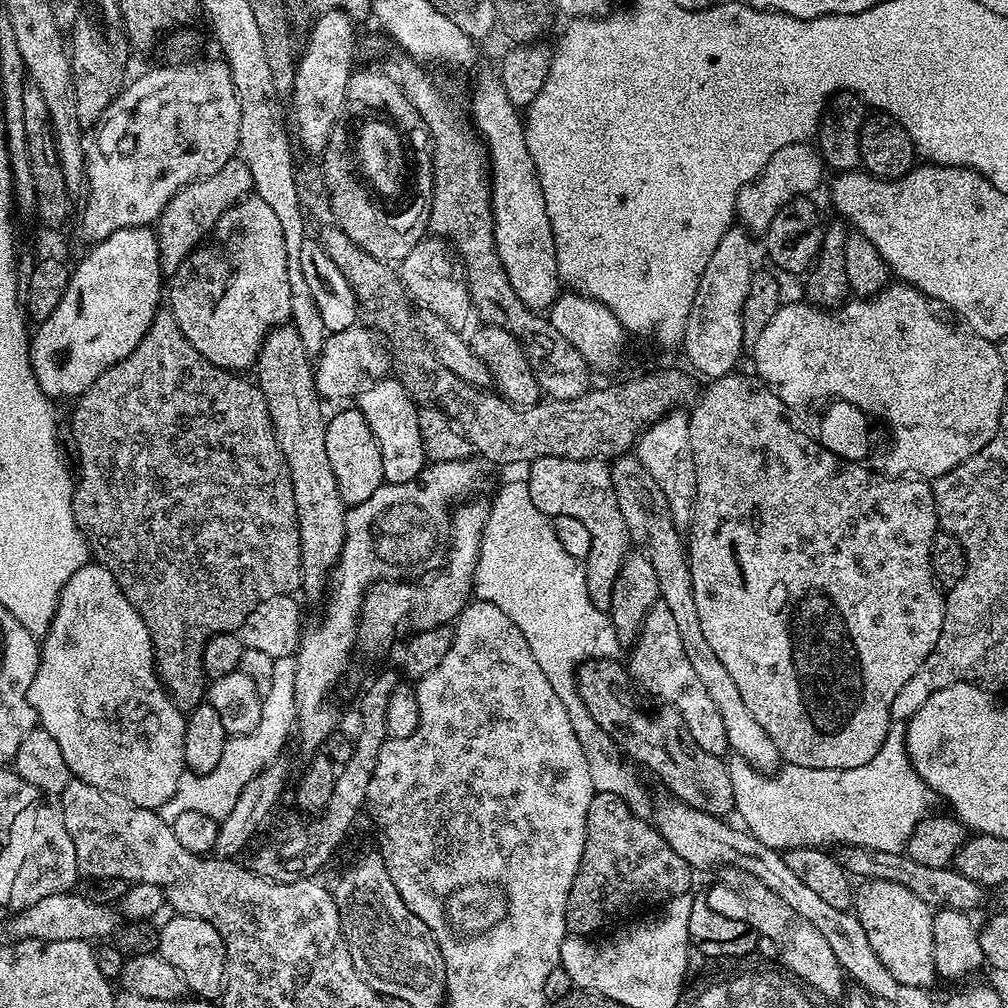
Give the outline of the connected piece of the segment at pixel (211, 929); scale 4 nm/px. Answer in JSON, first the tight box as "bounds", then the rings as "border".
{"bounds":[158,914,228,1001],"border":[[[172,914],[164,925],[159,925],[158,931],[158,953],[182,974],[187,991],[206,1000],[219,1001],[224,995],[224,967],[228,961],[222,934],[218,934],[215,926],[202,918],[179,914]]]}

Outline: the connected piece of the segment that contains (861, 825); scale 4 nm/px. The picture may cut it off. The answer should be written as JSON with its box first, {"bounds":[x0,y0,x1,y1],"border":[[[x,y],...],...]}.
{"bounds":[727,723,934,852],"border":[[[893,723],[878,754],[874,754],[870,762],[853,768],[807,768],[785,763],[775,774],[769,774],[758,771],[745,760],[729,759],[727,766],[730,786],[734,786],[735,815],[744,819],[743,827],[747,831],[777,850],[818,848],[828,846],[831,840],[845,840],[843,843],[848,846],[899,852],[907,845],[914,826],[929,815],[931,808],[928,807],[934,801],[932,789],[916,773],[908,756],[908,747],[904,745],[905,731],[903,723]]]}

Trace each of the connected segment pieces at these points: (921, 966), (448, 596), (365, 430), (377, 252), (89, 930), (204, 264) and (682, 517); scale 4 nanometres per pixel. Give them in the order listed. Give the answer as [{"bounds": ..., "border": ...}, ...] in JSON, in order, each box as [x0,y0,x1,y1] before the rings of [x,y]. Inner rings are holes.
[{"bounds":[854,879,938,989],"border":[[[865,879],[861,884],[864,885],[861,888],[857,887],[854,892],[854,913],[866,930],[874,952],[899,982],[906,983],[907,986],[931,989],[931,984],[937,983],[938,980],[934,964],[934,922],[932,921],[934,909],[926,902],[922,902],[918,894],[906,890],[906,886],[898,886],[898,882]]]},{"bounds":[358,498,489,652],"border":[[[468,498],[455,505],[450,516],[450,543],[447,545],[448,561],[444,568],[424,576],[411,584],[408,580],[384,578],[369,588],[360,608],[358,636],[362,648],[368,652],[380,652],[404,627],[413,633],[425,632],[443,624],[451,625],[460,611],[469,604],[474,592],[476,565],[480,561],[480,540],[488,522],[489,501]]]},{"bounds":[326,407,385,505],"border":[[[359,407],[344,408],[333,416],[331,413],[326,426],[326,455],[330,457],[330,466],[345,505],[366,502],[366,498],[370,498],[370,494],[374,494],[374,490],[385,483],[380,447]]]},{"bounds":[320,133,430,262],"border":[[[332,133],[327,143],[323,145],[320,165],[323,170],[323,181],[326,182],[326,190],[330,194],[330,210],[334,210],[334,218],[342,230],[350,237],[350,242],[362,246],[366,254],[374,254],[374,258],[385,262],[399,262],[414,250],[416,241],[425,235],[428,223],[428,210],[430,200],[427,195],[412,200],[401,212],[391,216],[384,212],[377,220],[372,220],[372,204],[362,197],[356,196],[356,188],[365,187],[363,180],[354,172],[350,162],[350,144],[342,144],[339,133]]]},{"bounds":[8,891,118,942],"border":[[[75,891],[50,894],[50,898],[42,898],[42,902],[15,913],[8,924],[9,937],[18,940],[49,940],[50,942],[63,940],[100,942],[111,937],[118,927],[117,913],[109,905],[94,902],[87,895],[76,895]]]},{"bounds":[166,194,292,369],"border":[[[249,194],[229,206],[220,215],[207,239],[185,256],[169,280],[172,281],[166,284],[166,304],[172,316],[194,348],[219,368],[251,369],[269,331],[289,323],[292,314],[286,238],[282,238],[282,226],[274,210],[270,210],[270,206],[266,206],[266,202],[255,194]]]},{"bounds":[634,410,696,529],"border":[[[672,410],[661,416],[655,424],[649,424],[634,445],[634,455],[662,490],[677,528],[687,529],[692,523],[692,503],[696,501],[694,454],[690,450],[687,415],[683,411]]]}]

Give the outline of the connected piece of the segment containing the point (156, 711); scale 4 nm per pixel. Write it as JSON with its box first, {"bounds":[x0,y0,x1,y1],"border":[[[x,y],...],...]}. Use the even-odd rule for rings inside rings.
{"bounds":[28,562,188,810],"border":[[[95,562],[83,564],[69,578],[66,586],[60,592],[60,601],[56,607],[52,624],[48,628],[48,633],[42,637],[40,665],[34,674],[34,682],[30,682],[28,700],[36,709],[39,727],[51,734],[54,740],[58,742],[58,746],[62,746],[62,758],[66,758],[66,764],[75,779],[86,782],[90,786],[98,786],[111,792],[117,792],[122,798],[126,798],[131,804],[139,808],[159,810],[175,794],[178,782],[183,778],[186,771],[184,767],[184,739],[186,738],[188,722],[185,713],[178,707],[175,699],[170,695],[169,689],[158,675],[152,629],[148,627],[148,623],[140,616],[139,610],[129,602],[124,591],[120,589],[120,584],[116,581],[116,572],[107,563],[104,564],[95,564]]]}

